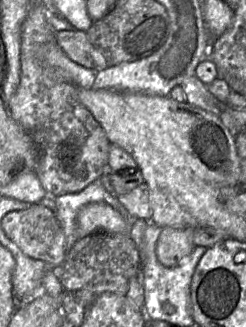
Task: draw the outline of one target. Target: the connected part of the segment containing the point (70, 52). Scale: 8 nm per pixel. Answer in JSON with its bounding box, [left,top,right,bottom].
[54,31,107,71]

